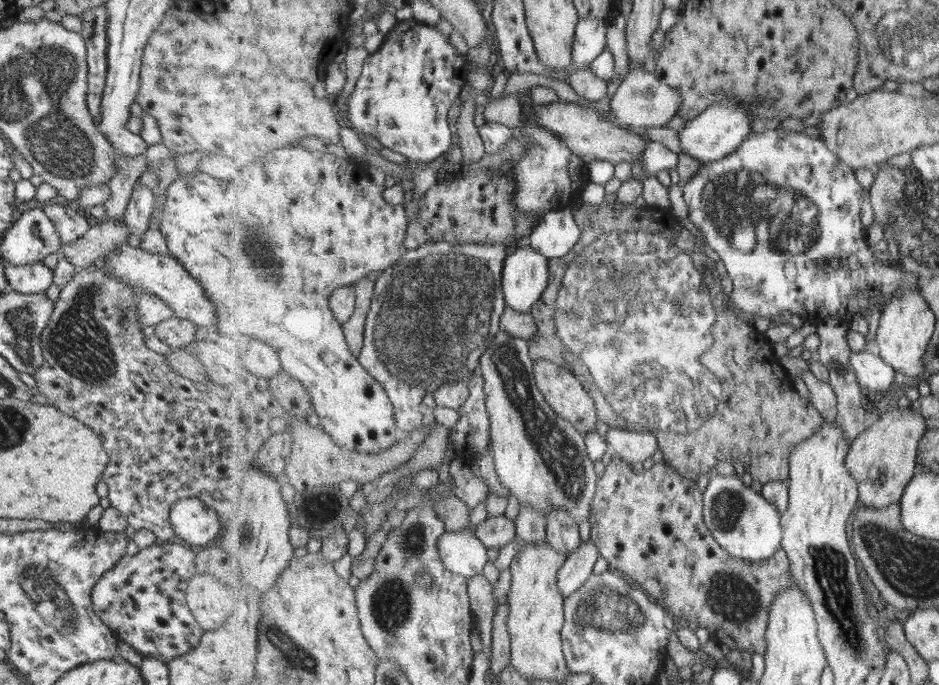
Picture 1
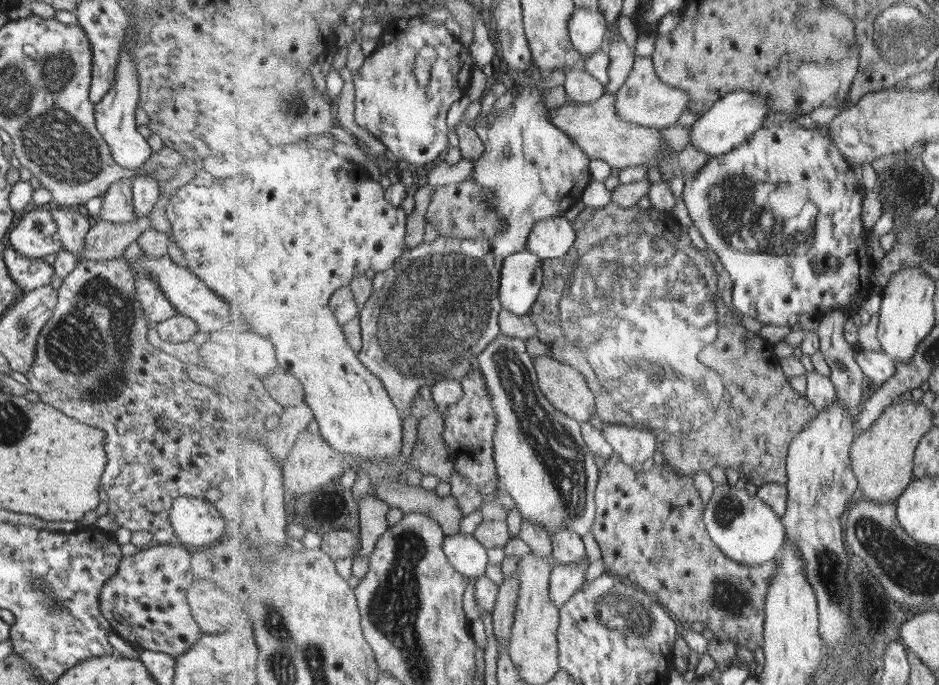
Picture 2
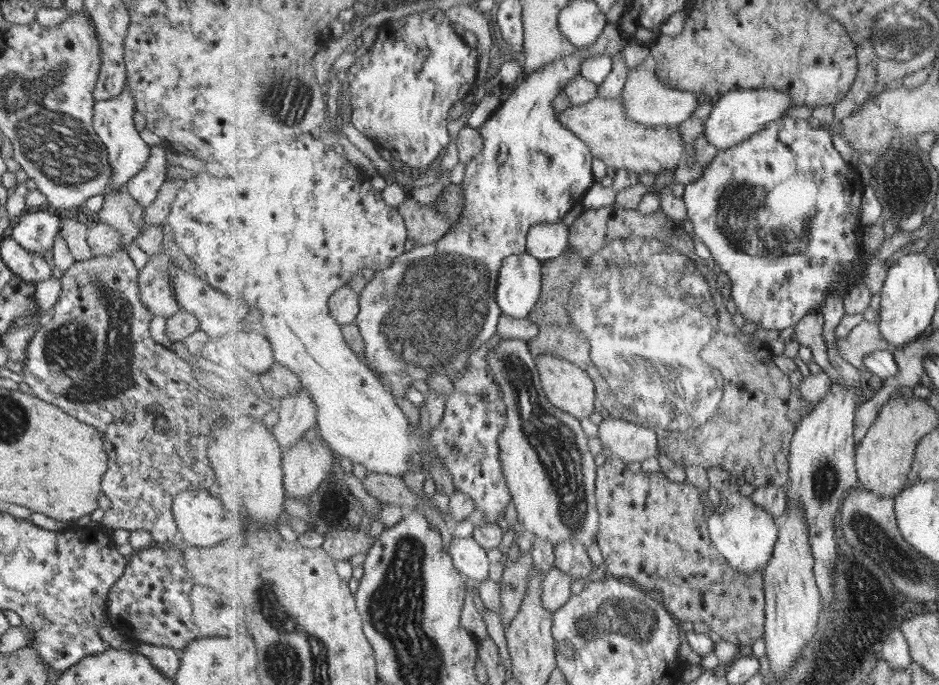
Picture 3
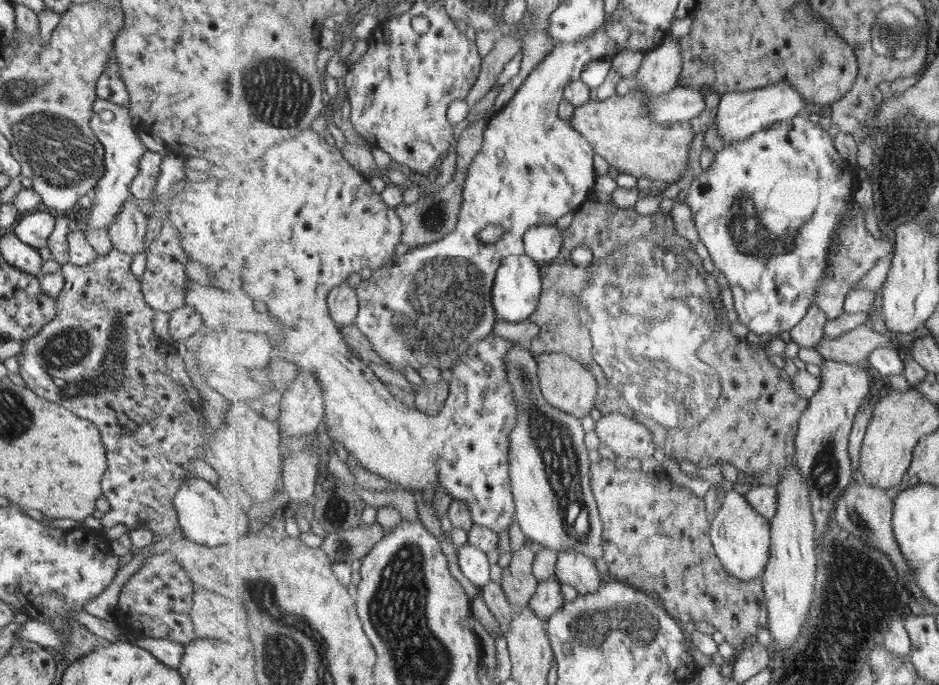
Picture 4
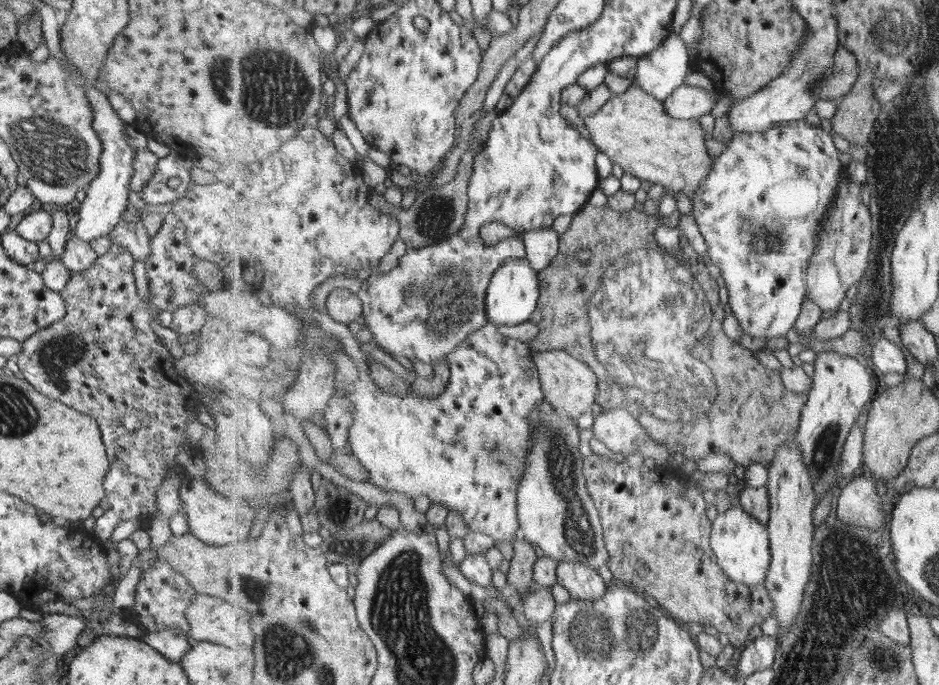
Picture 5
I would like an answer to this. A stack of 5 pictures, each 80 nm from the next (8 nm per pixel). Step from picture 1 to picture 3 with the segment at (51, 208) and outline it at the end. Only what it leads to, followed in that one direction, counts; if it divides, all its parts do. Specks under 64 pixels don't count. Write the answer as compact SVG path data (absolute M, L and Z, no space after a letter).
M56 211L54 214L58 217L60 235L74 260L84 261L93 257L85 243L85 226L73 217L67 217L67 212Z

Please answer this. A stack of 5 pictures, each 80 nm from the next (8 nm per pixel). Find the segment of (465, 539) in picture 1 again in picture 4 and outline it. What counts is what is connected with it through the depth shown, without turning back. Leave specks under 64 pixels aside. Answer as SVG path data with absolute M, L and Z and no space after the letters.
M468 540L457 551L458 566L462 574L477 587L482 588L491 581L489 558L484 550L473 546Z

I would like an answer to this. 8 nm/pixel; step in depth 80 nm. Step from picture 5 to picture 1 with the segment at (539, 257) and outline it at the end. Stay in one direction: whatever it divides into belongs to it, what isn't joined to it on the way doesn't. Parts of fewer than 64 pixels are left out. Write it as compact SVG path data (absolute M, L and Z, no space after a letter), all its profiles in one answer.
M572 207L551 211L536 225L527 245L547 258L563 258L574 249L582 235Z

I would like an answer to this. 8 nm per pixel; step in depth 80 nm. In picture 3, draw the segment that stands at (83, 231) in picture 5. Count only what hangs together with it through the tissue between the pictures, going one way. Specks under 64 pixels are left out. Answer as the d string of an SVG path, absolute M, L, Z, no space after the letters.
M127 86L113 98L104 101L94 101L92 109L92 127L95 134L104 144L108 154L108 161L112 168L112 179L109 187L103 191L103 195L111 194L119 190L121 186L126 186L126 182L138 170L143 168L147 160L150 146L139 136L133 127L134 100Z

